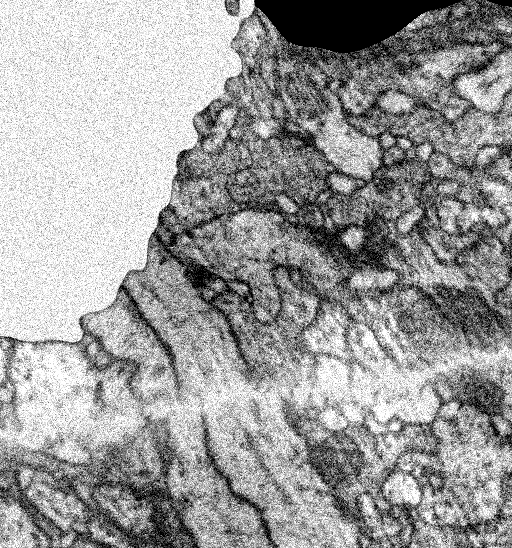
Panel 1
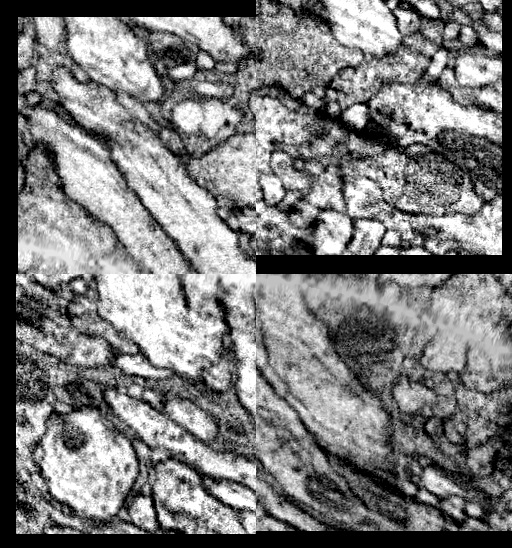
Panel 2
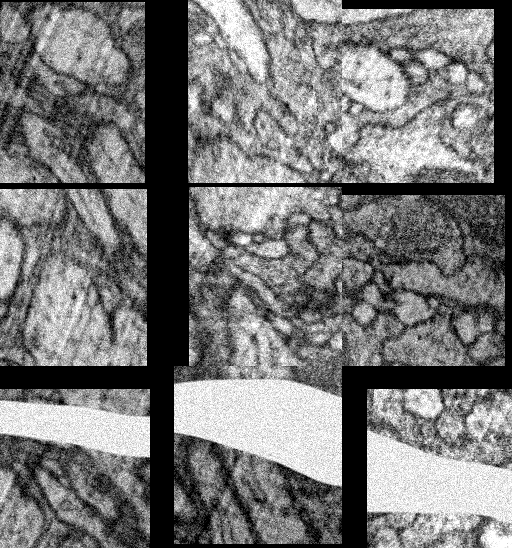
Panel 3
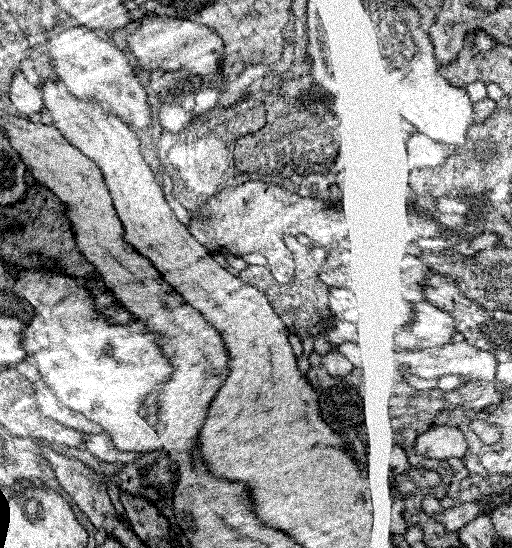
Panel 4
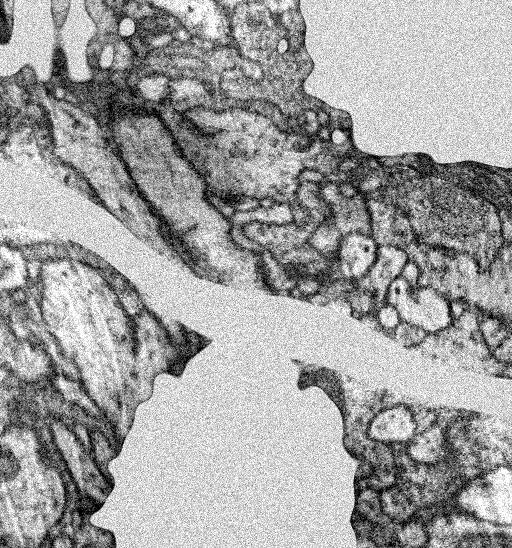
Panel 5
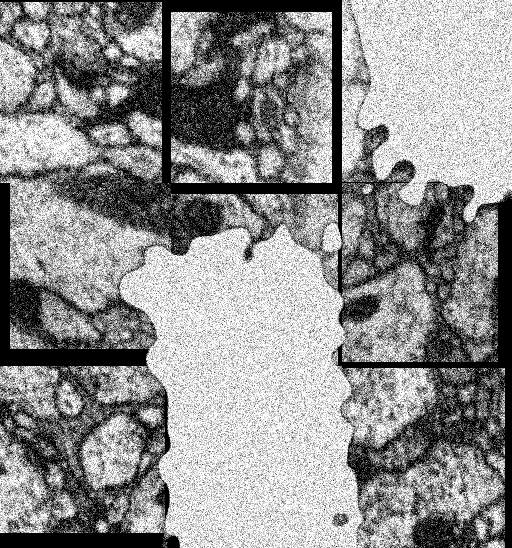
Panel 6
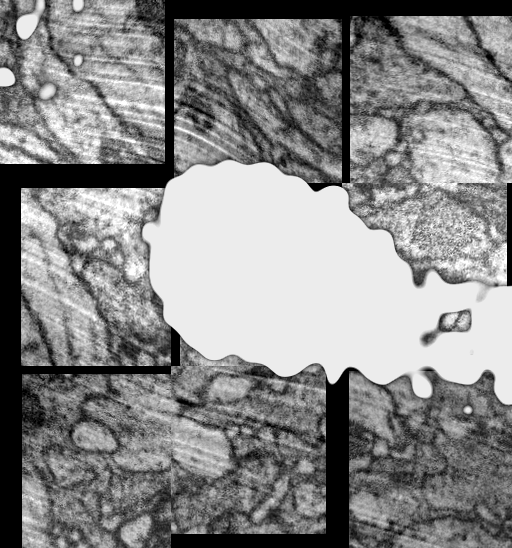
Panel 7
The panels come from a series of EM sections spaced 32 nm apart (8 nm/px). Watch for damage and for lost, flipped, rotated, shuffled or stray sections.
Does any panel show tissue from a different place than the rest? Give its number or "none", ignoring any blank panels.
6

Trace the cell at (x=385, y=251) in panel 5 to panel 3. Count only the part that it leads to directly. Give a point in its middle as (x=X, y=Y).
(x=356, y=272)

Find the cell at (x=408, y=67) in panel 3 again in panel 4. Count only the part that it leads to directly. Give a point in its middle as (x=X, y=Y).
(x=482, y=110)

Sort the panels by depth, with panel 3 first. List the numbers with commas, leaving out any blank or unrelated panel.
3, 5, 2, 7, 1, 4

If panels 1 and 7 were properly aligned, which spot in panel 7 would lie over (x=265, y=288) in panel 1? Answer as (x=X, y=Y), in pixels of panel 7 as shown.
(x=136, y=243)

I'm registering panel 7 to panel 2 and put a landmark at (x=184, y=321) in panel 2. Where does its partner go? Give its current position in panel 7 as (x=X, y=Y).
(x=304, y=28)

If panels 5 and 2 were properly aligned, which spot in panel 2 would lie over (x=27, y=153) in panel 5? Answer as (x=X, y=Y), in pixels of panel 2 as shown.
(x=44, y=195)

